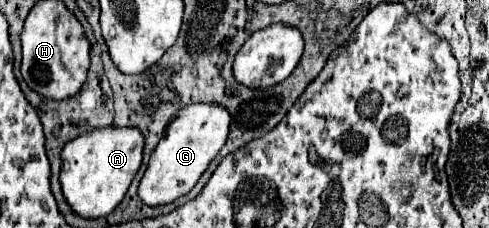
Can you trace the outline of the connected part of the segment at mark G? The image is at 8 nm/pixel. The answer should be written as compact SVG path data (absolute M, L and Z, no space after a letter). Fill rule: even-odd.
M194 103L178 111L174 121L168 125L164 139L154 149L148 169L140 181L138 197L146 205L166 205L176 201L178 197L186 195L200 175L208 169L210 161L218 155L218 151L224 147L230 131L230 113L216 105L216 103Z

